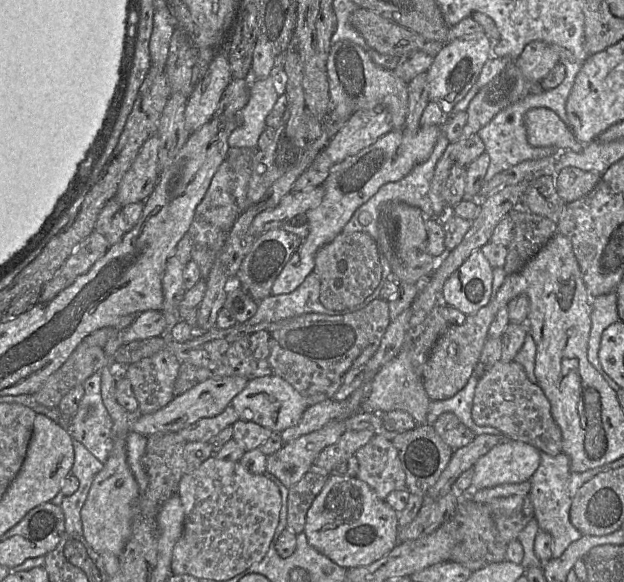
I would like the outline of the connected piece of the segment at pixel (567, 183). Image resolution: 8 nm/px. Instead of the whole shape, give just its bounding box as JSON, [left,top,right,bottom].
[556,167,600,203]

